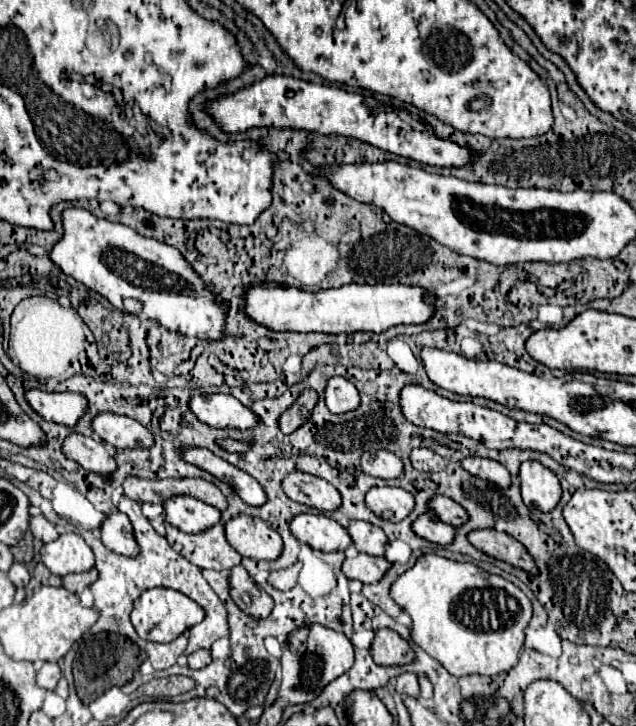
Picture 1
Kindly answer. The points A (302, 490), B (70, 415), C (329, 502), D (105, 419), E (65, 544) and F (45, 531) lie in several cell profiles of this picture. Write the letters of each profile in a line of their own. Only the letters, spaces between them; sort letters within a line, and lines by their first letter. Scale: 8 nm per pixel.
A C
B
D
E
F

